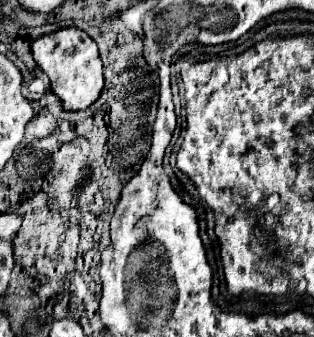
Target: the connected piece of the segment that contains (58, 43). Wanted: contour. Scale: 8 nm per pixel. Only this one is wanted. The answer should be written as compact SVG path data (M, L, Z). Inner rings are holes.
M62 28L54 34L42 36L32 42L32 54L42 72L50 78L50 90L60 98L62 108L68 112L86 110L94 104L104 88L102 60L96 42L78 28Z

